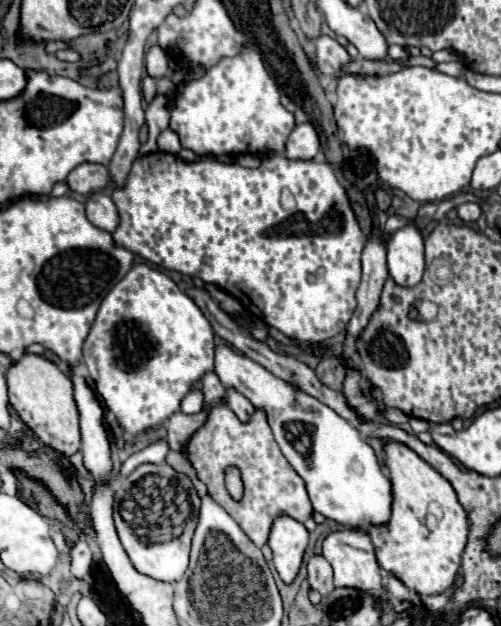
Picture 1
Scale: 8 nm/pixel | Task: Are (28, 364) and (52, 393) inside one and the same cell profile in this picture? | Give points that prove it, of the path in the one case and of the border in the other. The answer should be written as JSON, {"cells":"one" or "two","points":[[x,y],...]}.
{"cells":"one","points":[[40,380]]}

